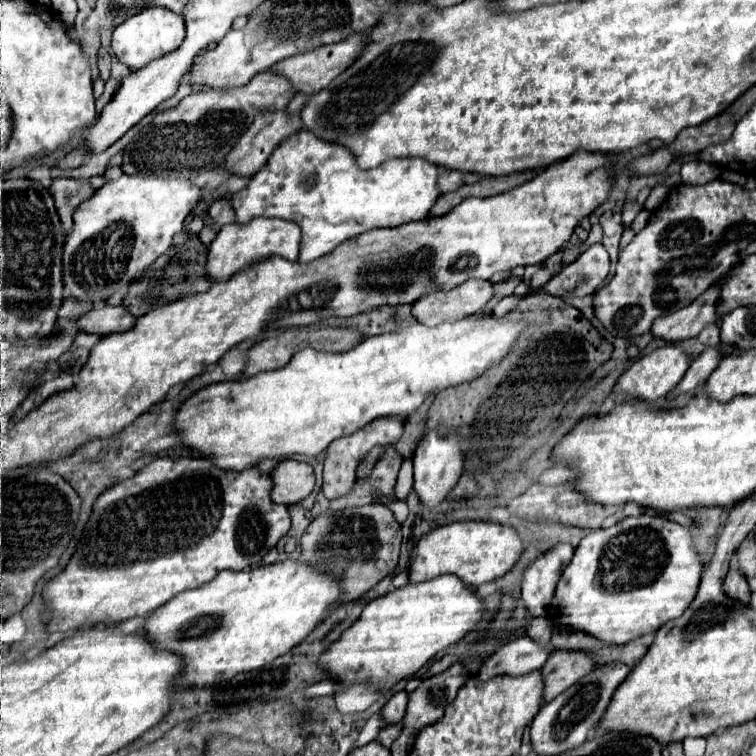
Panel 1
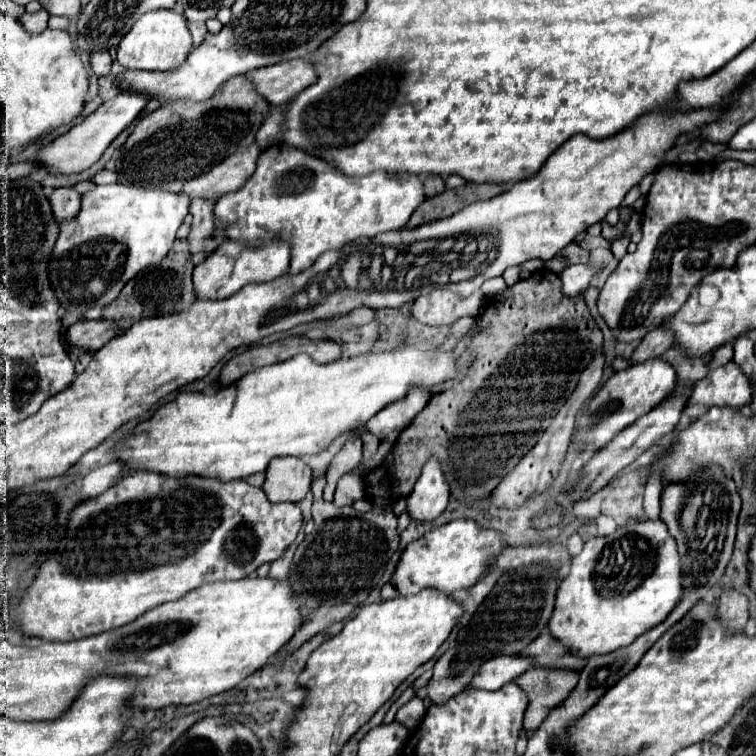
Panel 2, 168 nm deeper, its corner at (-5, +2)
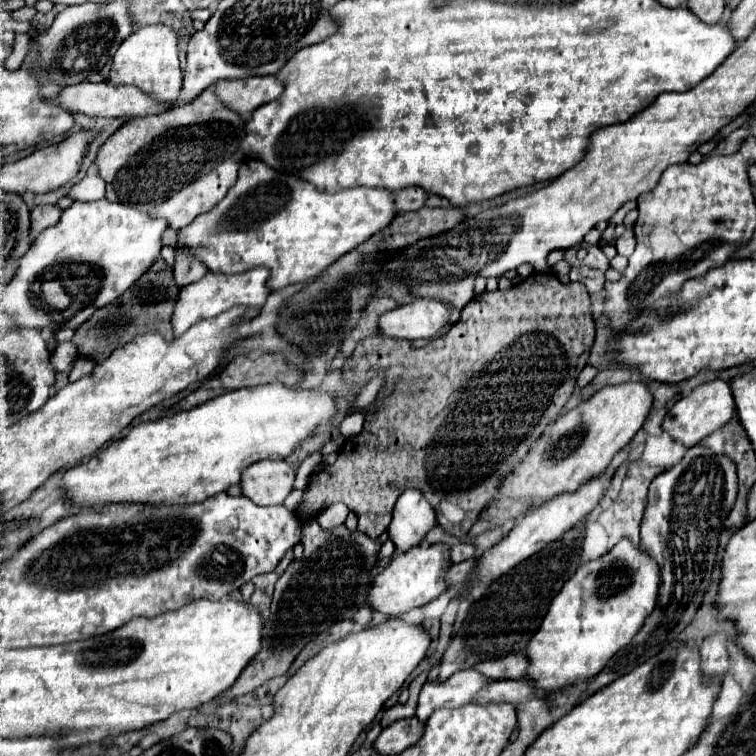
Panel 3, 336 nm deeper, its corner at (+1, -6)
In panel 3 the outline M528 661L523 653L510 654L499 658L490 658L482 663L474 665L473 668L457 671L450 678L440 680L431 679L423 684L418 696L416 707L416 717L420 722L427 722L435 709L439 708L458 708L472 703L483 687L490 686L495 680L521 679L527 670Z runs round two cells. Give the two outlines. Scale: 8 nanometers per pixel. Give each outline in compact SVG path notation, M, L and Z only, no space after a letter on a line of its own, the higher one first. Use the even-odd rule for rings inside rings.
M523 653L510 654L499 658L490 658L474 665L472 669L479 671L486 679L504 680L521 679L527 670L528 661Z
M472 668L457 671L445 680L431 679L419 692L416 717L420 722L427 722L435 709L467 706L491 682Z

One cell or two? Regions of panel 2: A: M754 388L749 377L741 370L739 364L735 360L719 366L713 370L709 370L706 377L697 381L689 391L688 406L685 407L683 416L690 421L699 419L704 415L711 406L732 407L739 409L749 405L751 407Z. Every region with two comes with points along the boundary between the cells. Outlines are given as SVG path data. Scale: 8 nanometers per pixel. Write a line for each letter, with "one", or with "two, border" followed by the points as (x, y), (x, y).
A: one

